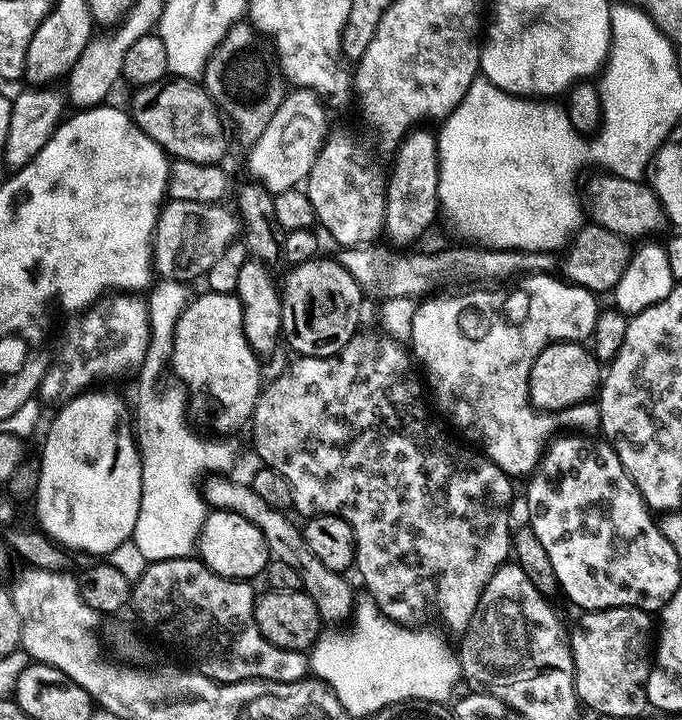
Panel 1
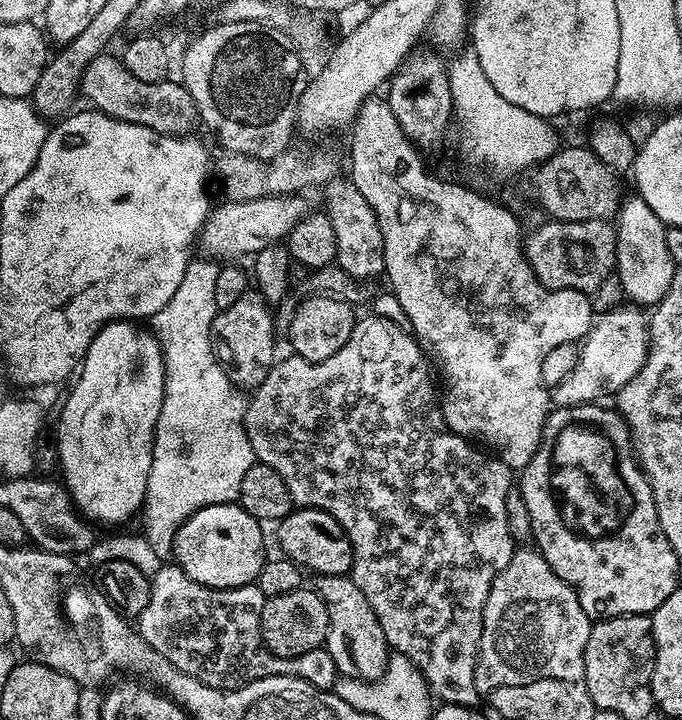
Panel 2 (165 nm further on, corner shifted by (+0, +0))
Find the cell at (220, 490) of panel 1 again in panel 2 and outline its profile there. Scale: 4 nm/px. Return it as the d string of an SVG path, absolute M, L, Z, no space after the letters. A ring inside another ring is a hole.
M351 575L320 576L317 581L314 588L320 593L328 615L326 647L330 658L334 658L337 673L341 677L361 682L379 680L388 665L390 649L374 610L370 610L370 602L366 602L366 594L358 590Z

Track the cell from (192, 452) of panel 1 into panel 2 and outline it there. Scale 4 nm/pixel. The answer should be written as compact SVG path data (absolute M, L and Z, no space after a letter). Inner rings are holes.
M196 258L189 259L188 265L186 266L186 274L182 274L182 282L178 285L178 290L170 297L170 302L166 302L166 306L162 306L162 310L158 310L158 314L151 317L150 320L151 331L155 332L156 339L160 341L160 348L164 352L164 402L162 404L162 410L160 411L160 417L156 423L156 441L152 447L150 478L148 479L144 503L142 505L142 517L144 516L142 534L150 542L150 546L154 546L154 554L158 554L162 558L172 556L174 538L178 534L178 530L198 510L202 510L206 506L214 506L215 504L230 504L239 501L240 491L242 490L242 478L245 476L246 470L250 470L250 466L257 463L256 455L252 449L252 443L248 437L248 431L244 425L244 419L248 413L249 397L245 395L231 378L229 378L227 367L225 367L223 363L219 364L219 362L216 361L217 349L214 347L212 323L218 311L216 303L214 302L214 290L216 289L221 265L212 258L199 259L200 260L196 260Z

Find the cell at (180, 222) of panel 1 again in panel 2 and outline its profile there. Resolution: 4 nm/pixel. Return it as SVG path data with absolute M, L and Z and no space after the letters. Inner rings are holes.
M300 194L286 196L267 196L266 198L254 198L246 202L234 202L228 200L211 209L208 221L202 226L198 237L198 248L208 258L240 258L236 256L251 257L261 252L266 246L281 243L298 226L303 216L308 215L310 205L304 201Z

